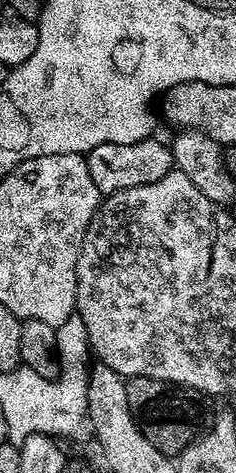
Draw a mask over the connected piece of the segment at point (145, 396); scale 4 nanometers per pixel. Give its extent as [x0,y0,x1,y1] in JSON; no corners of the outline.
[126,378,215,456]

